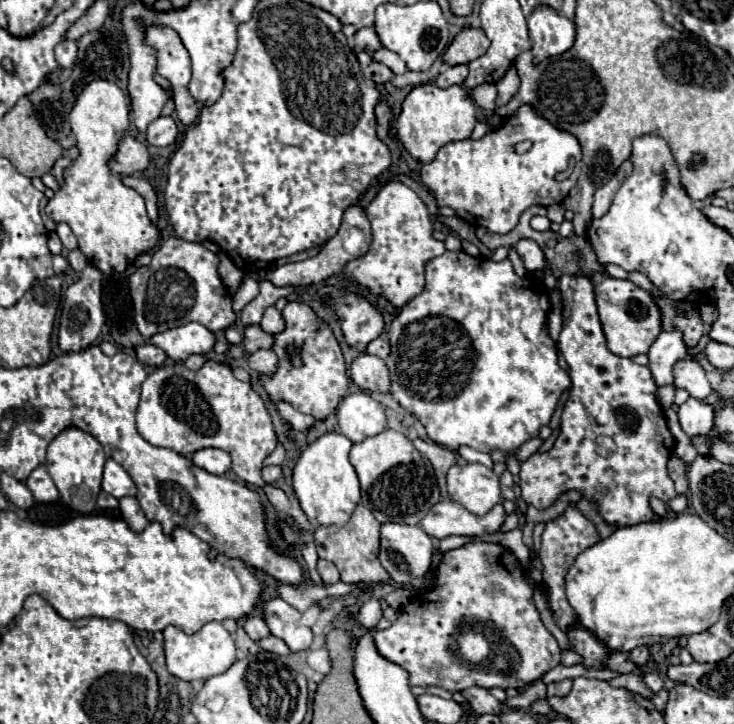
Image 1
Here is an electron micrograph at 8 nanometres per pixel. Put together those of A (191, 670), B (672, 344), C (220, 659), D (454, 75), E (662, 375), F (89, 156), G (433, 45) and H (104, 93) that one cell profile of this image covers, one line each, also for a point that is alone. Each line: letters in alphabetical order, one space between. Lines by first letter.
A C
B E
D
F H
G

